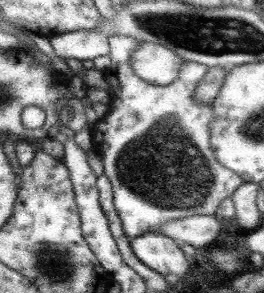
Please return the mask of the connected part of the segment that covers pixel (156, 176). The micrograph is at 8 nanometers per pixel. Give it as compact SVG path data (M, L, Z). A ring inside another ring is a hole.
M107 31L107 41L109 42L109 54L111 58L111 64L102 69L102 76L109 83L109 94L111 94L111 100L107 104L108 111L89 126L90 135L92 140L92 147L95 152L101 157L103 162L103 175L108 179L112 189L112 203L115 213L119 216L122 230L124 235L128 239L135 238L135 236L141 236L143 233L153 232L160 225L166 224L168 221L186 218L187 216L205 215L213 216L216 208L219 206L221 200L226 200L233 195L233 192L243 183L243 180L236 176L231 170L224 168L222 164L218 164L215 156L209 148L209 122L213 122L213 111L209 105L203 105L195 102L193 99L193 92L199 82L202 75L207 72L208 67L195 62L189 62L183 60L183 65L179 68L177 78L171 82L171 84L163 86L155 86L149 84L147 81L141 80L138 76L135 76L133 69L131 69L131 52L135 52L136 40L129 35L119 35L119 31Z

